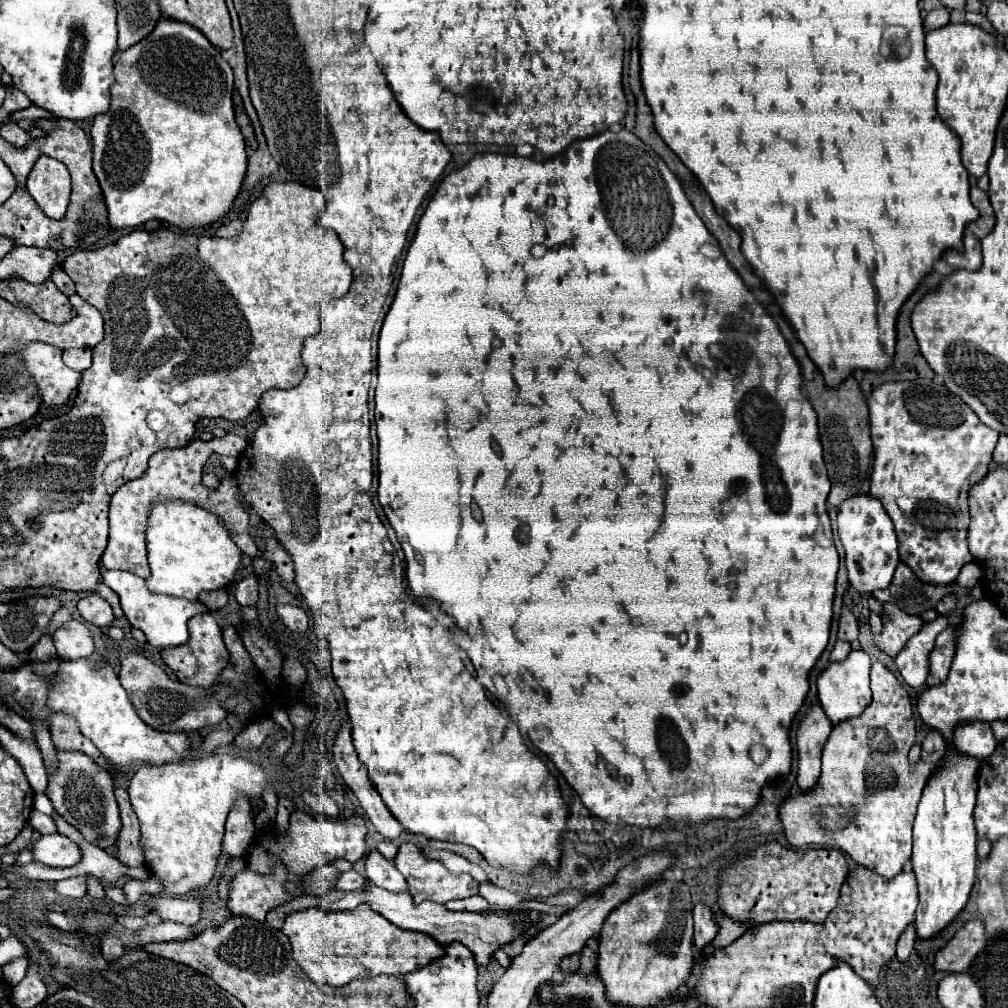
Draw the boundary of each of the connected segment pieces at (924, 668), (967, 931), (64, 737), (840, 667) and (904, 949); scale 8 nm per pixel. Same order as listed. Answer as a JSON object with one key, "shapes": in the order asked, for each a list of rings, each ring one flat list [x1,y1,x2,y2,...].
{"shapes":[[[939,616,933,622,927,622,923,630,911,638,907,648,899,652,899,658,895,658,895,664,903,676,903,680,911,688,925,686,925,680,929,676,929,654,935,646,935,638,939,632,947,628,947,618]],[[981,918,969,920,963,928,957,930,955,938,937,952,935,970,965,972,975,956,985,948,985,924]],[[51,714,49,726,51,726,49,730,51,730,53,744,57,748,81,750,81,752,87,752,87,756,91,756,94,760,101,756,97,746,81,734,81,730,77,726,77,720,71,718,69,714]],[[853,650,847,660,833,662,829,668,817,678,819,702,827,714,827,718,837,724,849,718,857,718,863,714,867,704,871,704,871,690,869,690,869,668,871,660,863,650]],[[907,926,907,930,905,930,905,934,899,938,899,942,897,942,897,960,899,962,907,962,907,958,909,958,909,952,913,950,913,944,915,944,915,930,913,930,913,926]]]}

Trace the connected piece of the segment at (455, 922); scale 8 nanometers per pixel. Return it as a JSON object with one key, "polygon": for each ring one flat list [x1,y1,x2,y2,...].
{"polygon":[[367,886,363,890,357,892,331,892,327,896,321,898,321,908,325,910,347,910,347,908,355,908,361,902,367,902,371,908,375,908,381,916,385,916,389,922,393,922,399,928,405,930,419,930,431,938,435,938,443,948,447,948,451,942,463,942,471,952,473,958,477,962,477,966,487,966,491,956,495,954,495,950,503,948,505,944,511,944,515,938,527,938,527,930,519,928,515,924,513,914,499,914,499,912,451,912,447,910,443,904,435,904,435,902,421,902,415,904,409,892,389,892,383,890,379,886]]}

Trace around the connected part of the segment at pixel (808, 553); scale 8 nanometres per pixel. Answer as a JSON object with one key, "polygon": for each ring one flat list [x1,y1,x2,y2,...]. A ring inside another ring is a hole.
{"polygon":[[621,128,621,130,619,130,619,132,611,132,611,130,605,130,605,132,601,132,601,134,595,134,595,136,593,136,593,138,583,138,583,140,581,140,581,142,573,142,573,144,571,144,571,146,569,146,569,148,567,148,567,150,563,150,563,154,557,154,557,156,555,156,555,158,551,158,551,160,549,160,549,162,535,162,535,160,531,160,531,158,519,158,519,156,503,156,503,154,477,154,477,156,475,156,475,158,473,158,473,160,471,160,471,162,469,162,469,164,465,164,465,166,463,166,463,168,459,168,459,170,457,170,457,172,453,172,453,174,449,174,449,176,447,176,447,178,445,178,445,180,443,180,443,182,441,182,441,186,439,186,439,188,437,188,437,192,435,192,435,196,433,196,433,198,431,198,431,202,429,202,429,206,427,206,427,210,425,210,425,214,423,214,423,216,421,216,421,220,419,220,419,224,417,224,417,234,415,234,415,238,413,238,413,242,411,242,411,246,409,246,409,250,407,250,407,258,405,258,405,262,403,262,403,270,401,270,401,280,399,280,399,288,397,288,397,294,395,294,395,298,393,298,393,304,391,304,391,310,389,310,389,312,387,312,387,316,385,316,385,322,383,322,383,328,381,328,381,334,379,334,379,358,377,358,377,388,375,388,375,402,377,402,377,406,375,406,375,418,377,418,377,436,379,436,379,490,377,490,377,492,379,492,379,502,381,502,381,506,383,506,383,510,385,510,385,514,387,514,387,520,389,520,389,522,391,522,391,526,393,526,393,528,395,528,395,532,397,532,397,540,399,540,399,544,401,544,401,548,403,548,403,552,405,552,405,560,407,560,407,580,409,580,409,586,411,586,411,592,413,592,413,594,415,594,415,596,431,596,431,598,435,598,435,600,439,600,439,604,441,604,441,608,443,608,443,610,445,610,445,612,447,612,447,614,449,614,449,616,451,616,451,618,453,618,453,622,455,622,455,628,459,628,459,630,461,630,461,632,465,632,465,634,467,634,467,636,469,636,469,644,467,644,467,656,469,656,469,658,471,658,471,662,473,662,473,666,475,666,475,670,477,670,477,680,479,680,479,682,481,682,481,684,485,684,485,688,487,688,487,690,489,690,489,692,491,692,491,694,495,694,495,682,493,682,493,678,495,678,495,676,497,676,497,674,501,674,501,676,503,676,503,680,505,680,505,682,507,682,507,686,509,686,509,692,507,692,507,696,503,696,503,698,499,698,499,700,501,700,501,704,503,704,503,706,505,706,505,708,507,708,507,710,509,710,509,712,511,712,511,716,513,716,513,718,515,718,515,720,517,720,517,724,519,724,519,728,521,728,521,732,523,732,523,736,527,736,527,738,529,738,529,740,531,740,531,744,533,744,533,746,535,746,535,748,539,748,539,750,541,750,541,752,545,752,545,754,547,754,547,756,549,756,549,758,551,758,551,760,553,760,553,764,555,764,555,766,557,766,557,770,559,770,559,772,561,772,561,774,563,774,563,776,565,776,565,780,567,780,567,782,569,782,569,784,571,784,571,788,573,788,573,790,575,790,575,792,577,792,577,794,579,794,579,796,581,796,581,800,583,800,583,804,585,804,585,806,587,806,587,808,589,808,589,810,591,810,591,814,595,814,595,816,597,816,597,818,601,818,601,820,605,820,605,822,609,822,609,824,627,824,627,826,639,826,639,828,661,828,661,826,663,826,663,824,665,824,665,822,673,822,673,824,677,824,677,822,683,822,683,824,705,824,705,822,709,822,709,820,715,820,715,818,723,818,723,820,737,820,737,818,741,818,741,816,745,816,745,814,747,814,747,812,751,812,751,808,753,808,753,806,755,806,755,804,757,804,757,802,759,802,759,798,761,798,761,792,763,792,763,788,765,788,765,786,767,786,767,784,779,784,779,782,781,782,781,780,785,780,785,776,789,776,789,774,791,774,791,760,793,760,793,750,791,750,791,742,789,742,789,730,791,730,791,724,793,724,793,718,795,718,795,714,797,714,797,712,799,712,799,708,801,708,801,706,803,706,803,702,805,702,805,696,807,696,807,692,809,692,809,672,811,672,811,670,813,670,813,666,815,666,815,662,817,662,817,660,819,660,819,656,821,656,821,654,823,654,823,650,825,650,825,646,827,646,827,642,829,642,829,630,831,630,831,618,833,618,833,598,835,598,835,578,837,578,837,570,839,570,839,554,837,554,837,549,836,549,836,547,835,547,835,545,834,545,834,543,833,543,833,535,832,535,832,530,831,530,831,524,829,524,829,514,827,514,827,506,825,506,825,502,827,502,827,494,829,494,829,490,831,490,831,482,829,482,829,476,827,476,827,468,825,468,825,462,823,462,823,446,821,446,821,440,819,440,819,430,817,430,817,418,815,418,815,412,813,412,813,410,811,410,811,404,809,404,809,402,807,402,807,398,805,398,805,396,803,396,803,392,801,392,801,370,799,370,799,364,797,364,797,360,795,360,795,358,793,358,793,356,791,356,791,352,789,352,789,346,787,346,787,342,785,342,785,338,783,338,783,334,781,334,781,332,779,332,779,328,777,328,777,324,775,324,775,320,773,320,773,318,771,318,771,316,769,316,769,314,767,314,767,310,765,310,765,308,763,308,763,306,761,306,761,304,759,304,759,302,757,302,757,300,755,300,755,298,753,298,753,294,751,294,751,292,749,292,749,290,747,290,747,286,745,286,745,284,743,284,743,280,741,280,741,278,739,278,739,274,737,274,737,272,735,272,735,270,733,270,733,268,731,268,731,266,729,266,729,262,727,262,727,260,725,260,725,256,719,256,719,258,707,258,707,256,705,256,705,254,703,254,703,252,701,252,701,248,703,248,703,246,705,246,705,244,711,244,711,246,717,246,717,240,715,240,715,238,713,238,713,236,711,236,711,232,709,232,709,230,707,230,707,228,705,228,705,224,703,224,703,220,701,220,701,218,699,218,699,216,697,216,697,212,695,212,695,210,693,210,693,206,691,206,691,202,689,202,689,198,687,198,687,196,685,196,685,192,683,192,683,186,681,186,681,182,679,182,679,180,677,180,677,176,675,176,675,174,673,174,673,172,671,172,671,170,669,170,669,166,667,166,667,164,665,164,665,162,663,162,663,160,661,160,661,158,659,158,659,156,657,156,657,152,655,152,655,150,653,150,653,148,649,148,649,146,647,146,647,144,643,144,643,146,641,146,641,144,643,144,643,142,641,142,641,140,639,140,639,138,637,138,637,136,635,136,635,134,633,134,633,132,629,132,629,130,625,130,625,128],[535,244,543,244,543,246,545,246,545,248,547,248,547,252,545,252,545,254,543,254,543,256,541,256,541,258,535,258,535,256,533,256,533,254,531,254,531,248,533,248,533,246,535,246],[685,630,689,630,689,644,685,644,685,646,679,646,679,642,677,642,677,636,679,636,679,634,681,634,681,632,685,632],[753,744,765,744,765,746,767,746,767,748,769,748,769,760,767,760,767,762,765,762,765,764,761,764,761,766,755,766,755,762,753,762,753,760,751,760,751,756,749,756,749,748,751,748,751,746,753,746]]}

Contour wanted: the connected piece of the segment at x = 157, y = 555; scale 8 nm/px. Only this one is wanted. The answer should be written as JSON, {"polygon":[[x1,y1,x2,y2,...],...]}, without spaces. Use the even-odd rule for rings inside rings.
{"polygon":[[161,502,151,508,147,550,151,566,149,590,187,600,197,600,203,590,225,588,241,564,241,552,223,520,189,502]]}

